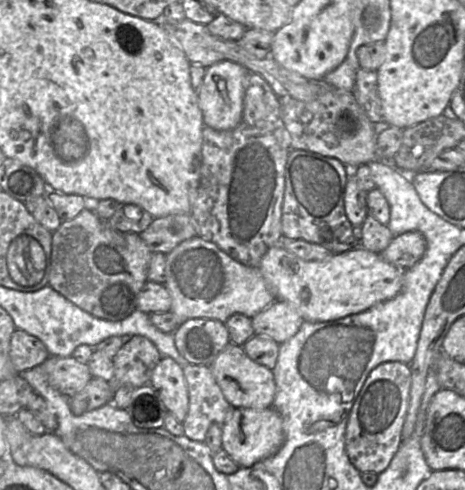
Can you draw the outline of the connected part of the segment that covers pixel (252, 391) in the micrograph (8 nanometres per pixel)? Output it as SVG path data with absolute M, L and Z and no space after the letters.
M230 342L209 366L232 407L253 409L272 407L276 395L273 370L252 360L242 346Z

